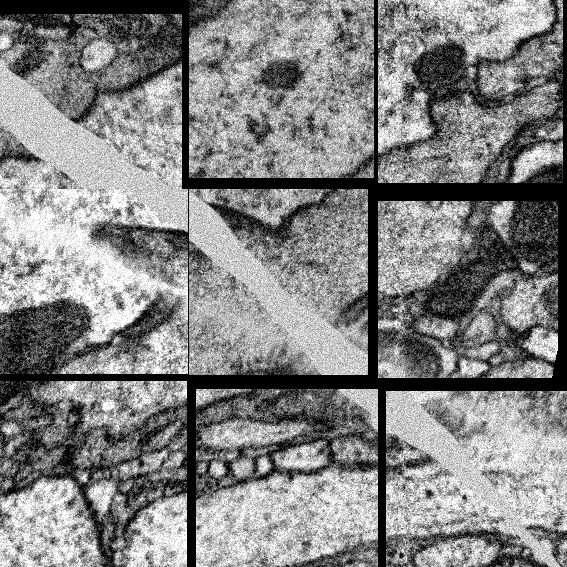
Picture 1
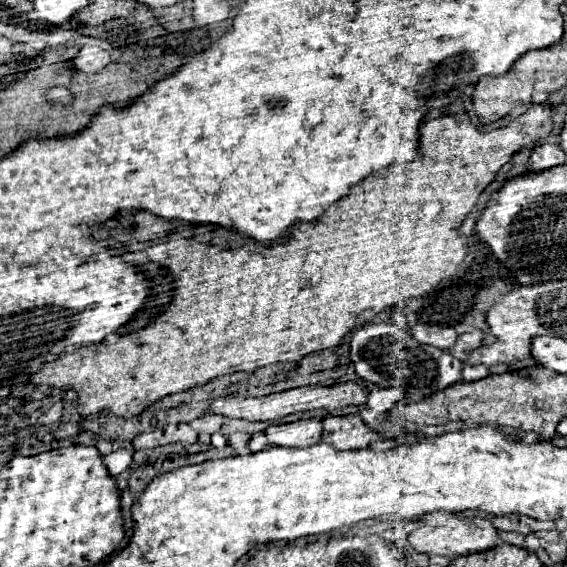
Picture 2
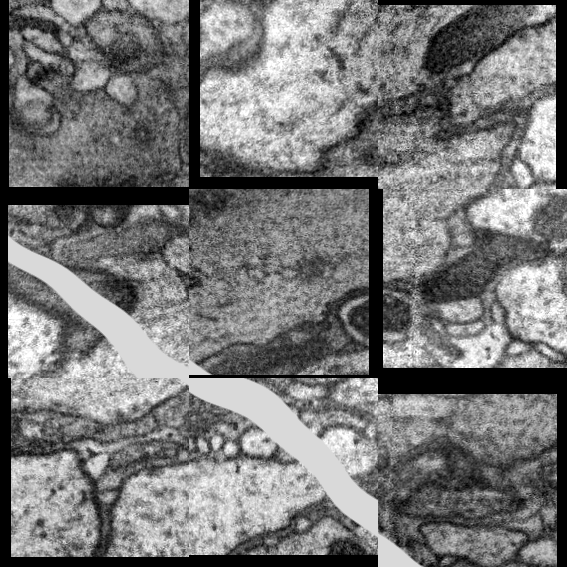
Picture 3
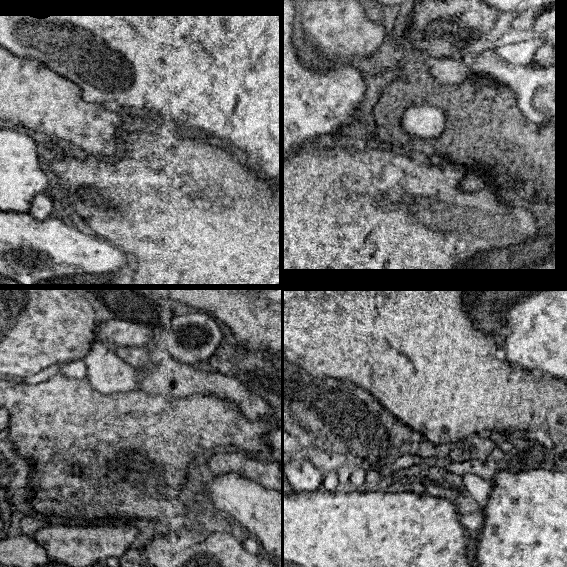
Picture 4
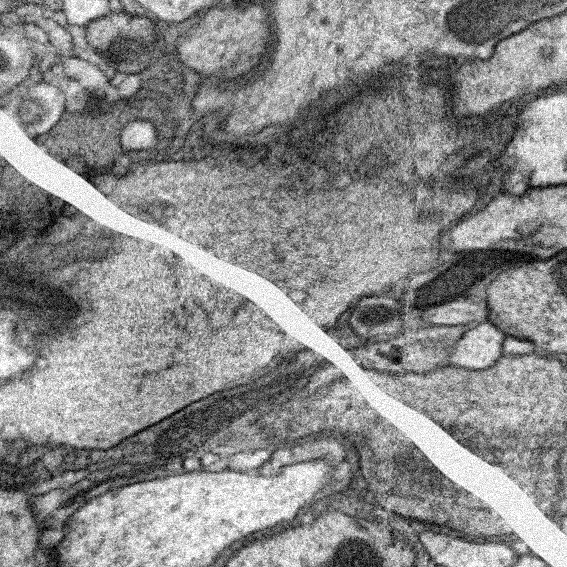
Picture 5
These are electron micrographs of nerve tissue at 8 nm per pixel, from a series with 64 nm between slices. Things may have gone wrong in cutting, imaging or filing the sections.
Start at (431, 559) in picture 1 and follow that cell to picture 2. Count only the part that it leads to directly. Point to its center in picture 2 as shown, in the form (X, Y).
(462, 535)

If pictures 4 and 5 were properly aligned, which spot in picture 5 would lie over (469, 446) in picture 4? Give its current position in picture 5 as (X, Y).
(67, 455)

